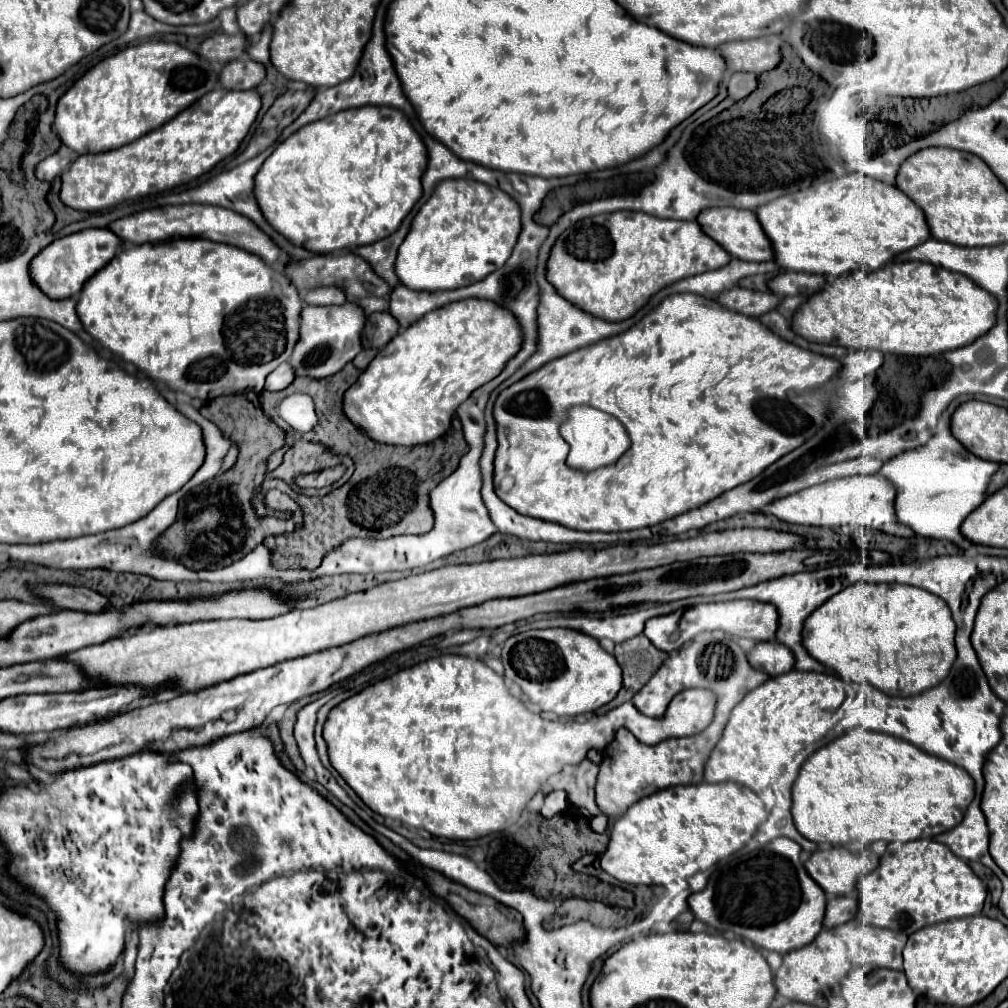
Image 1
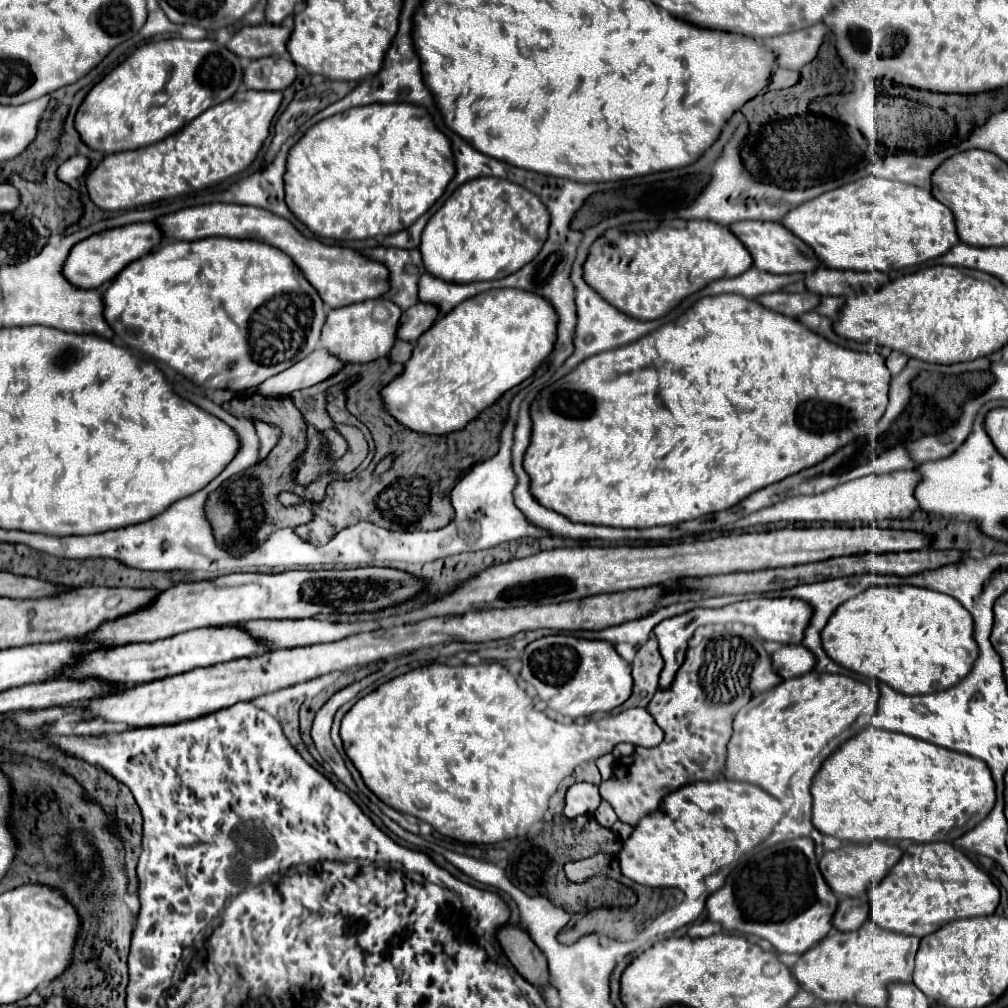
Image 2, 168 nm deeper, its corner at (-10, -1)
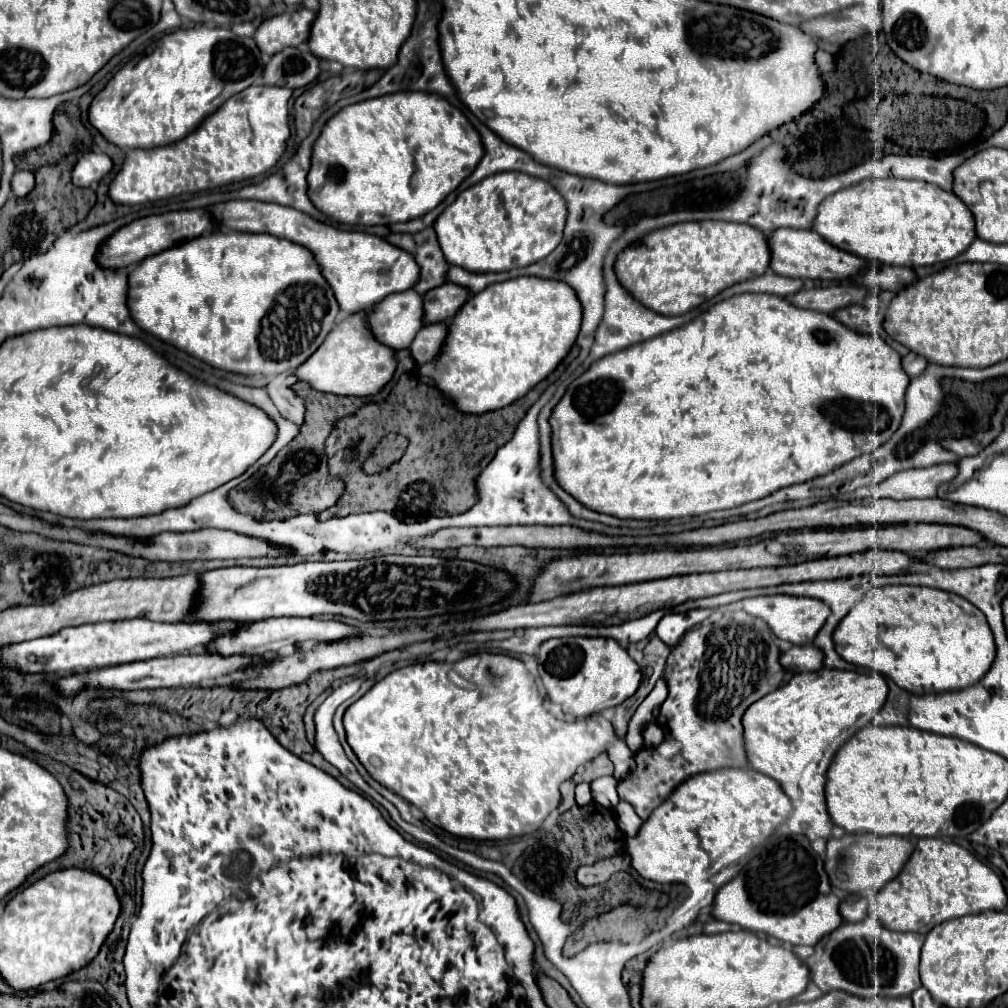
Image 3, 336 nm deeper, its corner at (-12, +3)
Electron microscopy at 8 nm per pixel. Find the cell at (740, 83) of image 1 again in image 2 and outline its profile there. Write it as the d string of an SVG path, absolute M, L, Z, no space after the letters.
M777 69L773 71L773 77L771 77L771 85L767 91L773 91L773 89L783 89L783 87L791 87L799 81L799 71L789 71L789 69Z

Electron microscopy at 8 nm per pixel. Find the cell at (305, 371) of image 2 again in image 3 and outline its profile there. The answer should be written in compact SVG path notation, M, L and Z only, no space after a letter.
M367 311L353 313L343 317L335 329L327 335L325 343L307 359L299 369L297 377L311 383L311 387L333 393L333 395L351 395L351 397L371 397L377 395L395 375L397 361L395 349L379 343L367 323Z

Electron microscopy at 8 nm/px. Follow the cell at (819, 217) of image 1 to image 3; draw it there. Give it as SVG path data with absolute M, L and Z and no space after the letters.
M865 179L857 185L841 189L839 193L827 197L819 205L813 229L825 237L831 245L855 253L863 259L881 261L883 265L903 265L903 267L923 267L941 261L949 261L961 255L977 237L975 219L969 207L951 191L939 189L927 181L909 179Z

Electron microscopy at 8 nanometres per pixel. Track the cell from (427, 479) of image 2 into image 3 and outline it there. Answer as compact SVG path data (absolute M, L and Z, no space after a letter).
M403 373L383 403L367 403L349 417L349 423L343 429L347 447L361 447L361 441L379 441L385 429L395 429L409 439L407 455L377 475L365 475L359 461L345 461L345 449L343 457L329 459L331 475L345 481L345 493L333 507L319 513L321 521L375 509L389 511L407 523L425 521L427 517L435 515L443 517L465 513L479 499L475 485L477 477L495 457L495 451L513 437L517 423L525 417L527 409L537 401L543 389L537 387L537 391L533 389L523 399L481 415L457 411L453 403L437 395L437 391L439 389L431 387L429 383L423 385L413 373Z

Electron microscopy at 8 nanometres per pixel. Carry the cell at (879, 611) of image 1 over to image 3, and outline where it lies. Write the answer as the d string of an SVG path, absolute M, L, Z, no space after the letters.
M909 585L871 589L843 617L833 641L847 663L871 667L915 695L975 685L997 651L989 623L975 605L947 591Z

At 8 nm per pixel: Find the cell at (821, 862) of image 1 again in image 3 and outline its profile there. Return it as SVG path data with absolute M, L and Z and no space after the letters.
M845 833L841 839L831 837L827 841L825 853L825 869L833 887L845 889L849 893L861 893L867 889L879 891L887 881L895 879L909 855L913 853L913 845L907 837L881 837L873 833Z

